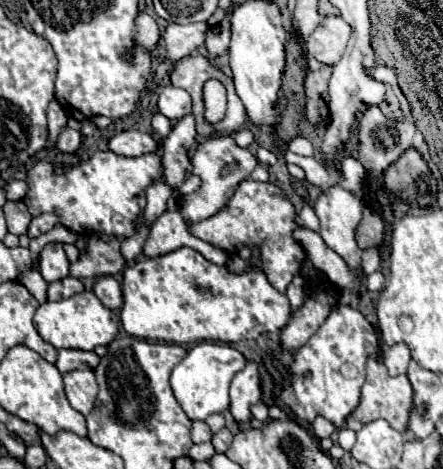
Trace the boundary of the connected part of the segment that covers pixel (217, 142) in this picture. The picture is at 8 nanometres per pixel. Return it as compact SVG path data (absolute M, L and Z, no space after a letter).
M213 136L213 138L201 140L191 162L193 162L193 172L201 176L203 184L197 192L187 194L181 202L181 216L185 218L187 224L207 220L215 216L221 208L225 208L227 202L233 198L239 182L247 180L253 168L257 166L257 158L247 148L239 148L233 136Z

